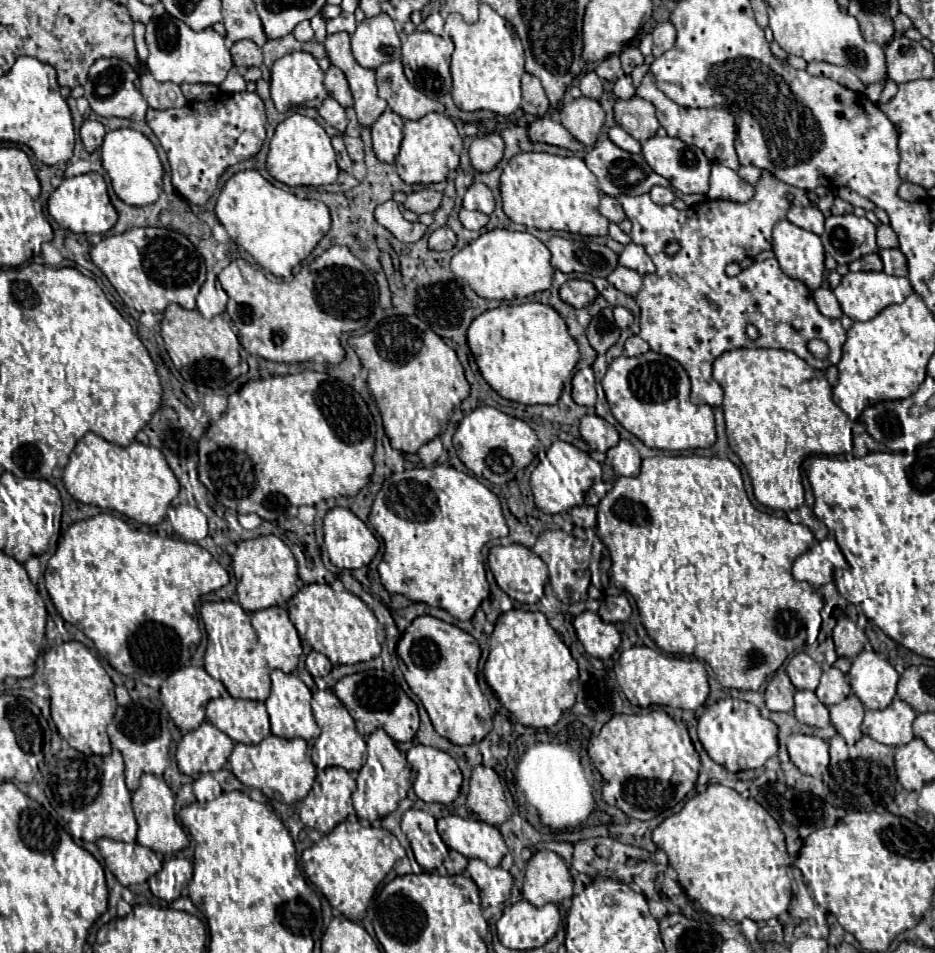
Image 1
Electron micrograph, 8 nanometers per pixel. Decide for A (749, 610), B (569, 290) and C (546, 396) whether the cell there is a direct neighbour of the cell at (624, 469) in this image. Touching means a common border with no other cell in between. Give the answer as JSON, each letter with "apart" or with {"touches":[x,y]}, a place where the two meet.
{"A":{"touches":[632,476]},"B":"apart","C":"apart"}

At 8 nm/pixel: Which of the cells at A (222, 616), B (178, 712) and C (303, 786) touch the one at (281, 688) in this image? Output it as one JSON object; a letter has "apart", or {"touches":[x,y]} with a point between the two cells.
{"A":{"touches":[270,679]},"B":"apart","C":{"touches":[288,738]}}

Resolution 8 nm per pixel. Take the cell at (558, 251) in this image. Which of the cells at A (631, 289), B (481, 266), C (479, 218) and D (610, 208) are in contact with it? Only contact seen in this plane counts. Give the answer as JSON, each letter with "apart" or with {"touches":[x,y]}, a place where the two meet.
{"A":{"touches":[613,270]},"B":{"touches":[550,256]},"C":"apart","D":"apart"}

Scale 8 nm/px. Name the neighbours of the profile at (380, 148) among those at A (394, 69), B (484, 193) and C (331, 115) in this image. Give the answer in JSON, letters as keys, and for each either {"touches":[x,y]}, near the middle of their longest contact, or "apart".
{"A":{"touches":[396,113]},"B":"apart","C":"apart"}

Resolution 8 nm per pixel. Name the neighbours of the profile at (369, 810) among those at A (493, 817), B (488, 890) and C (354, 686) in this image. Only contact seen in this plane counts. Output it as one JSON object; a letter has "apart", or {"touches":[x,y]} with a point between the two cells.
{"A":"apart","B":"apart","C":{"touches":[383,730]}}

